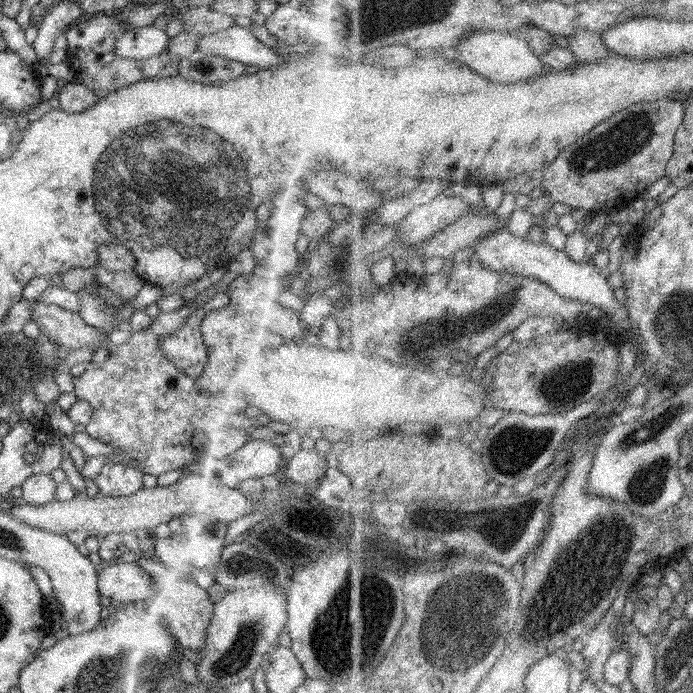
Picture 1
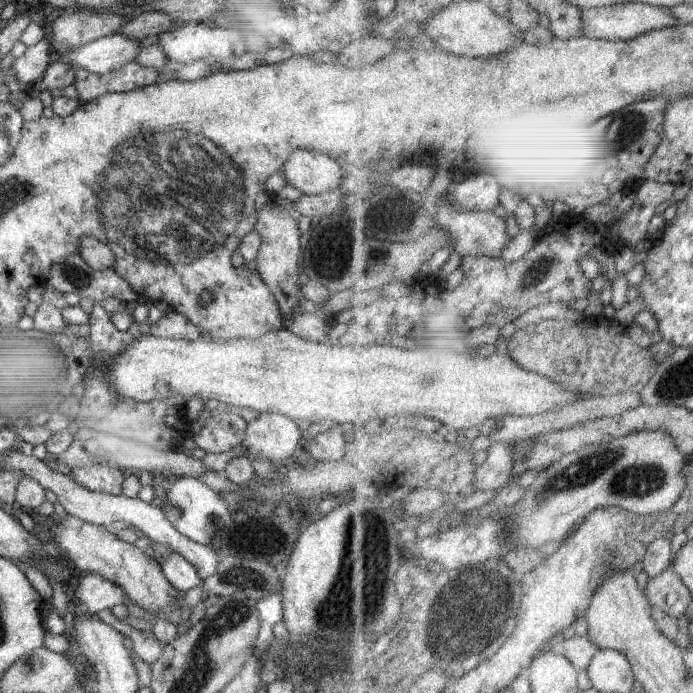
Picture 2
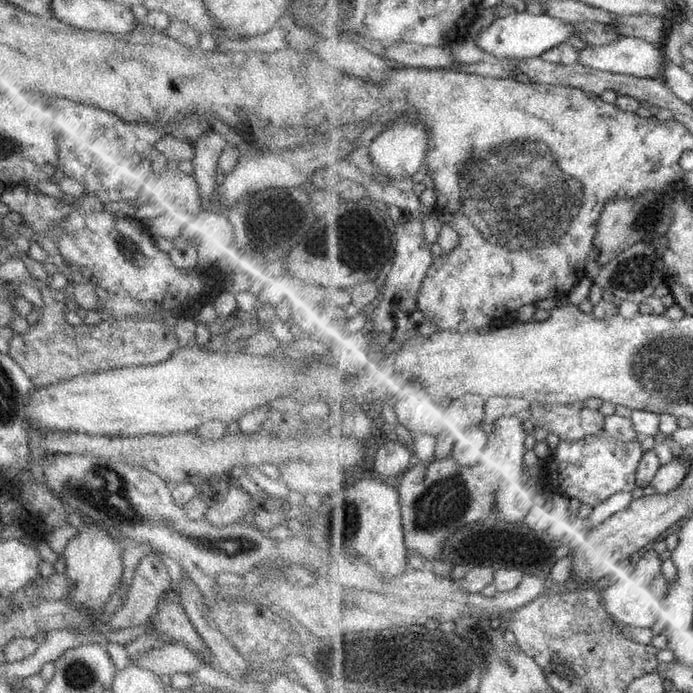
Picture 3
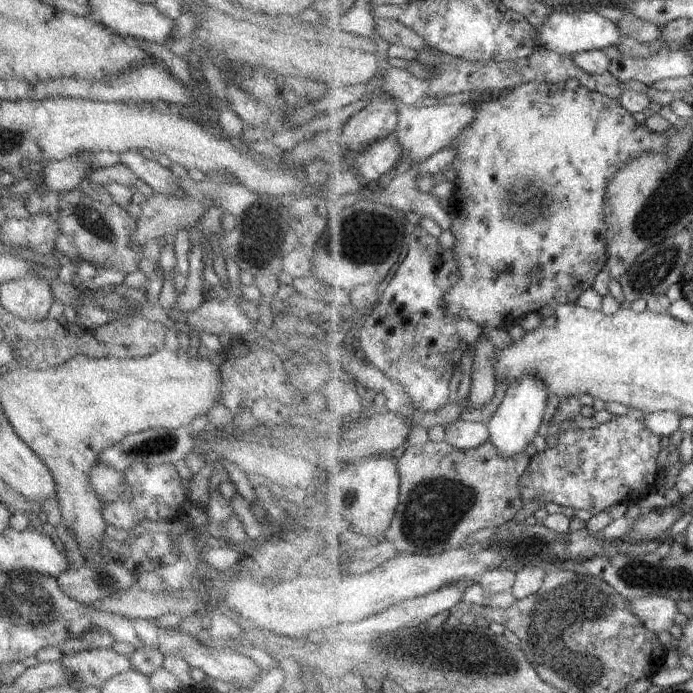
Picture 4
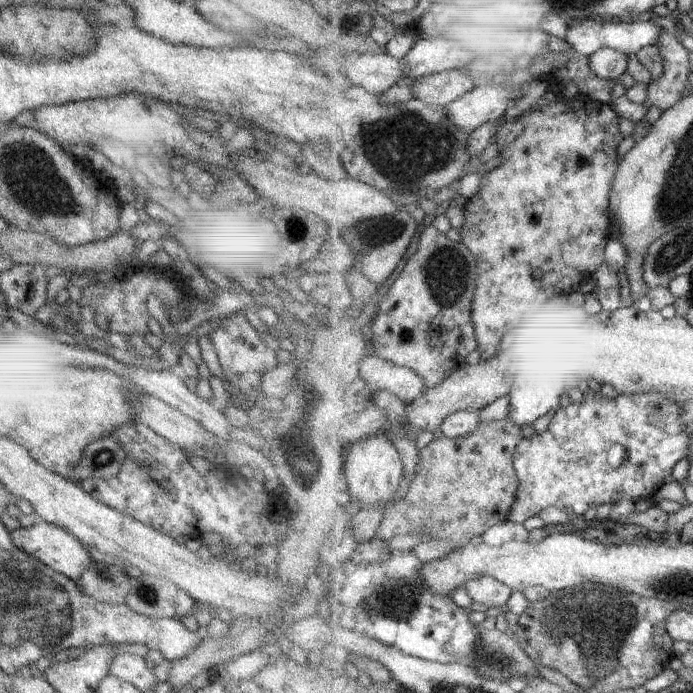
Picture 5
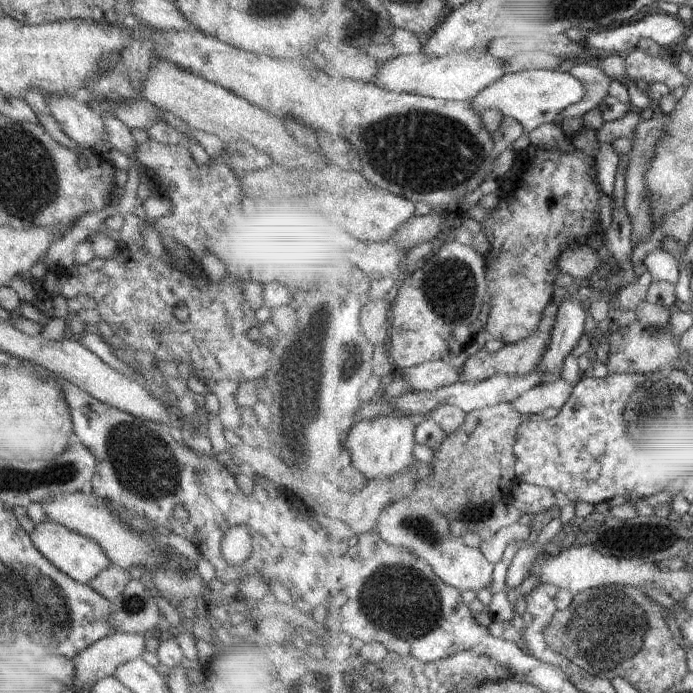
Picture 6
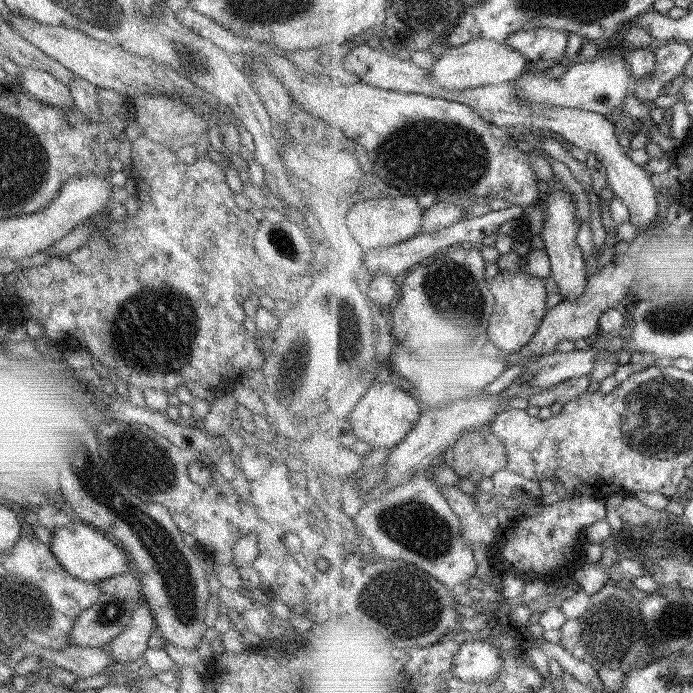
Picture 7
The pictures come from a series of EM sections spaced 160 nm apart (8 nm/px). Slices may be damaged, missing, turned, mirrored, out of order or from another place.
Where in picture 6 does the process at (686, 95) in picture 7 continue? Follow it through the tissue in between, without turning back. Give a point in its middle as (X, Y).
(641, 67)

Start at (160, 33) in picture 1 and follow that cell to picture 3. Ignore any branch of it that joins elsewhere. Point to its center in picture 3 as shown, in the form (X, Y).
(631, 55)

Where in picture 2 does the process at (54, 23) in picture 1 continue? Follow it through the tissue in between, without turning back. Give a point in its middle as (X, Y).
(29, 67)

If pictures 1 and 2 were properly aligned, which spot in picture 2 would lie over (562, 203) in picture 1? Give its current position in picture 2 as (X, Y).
(564, 197)

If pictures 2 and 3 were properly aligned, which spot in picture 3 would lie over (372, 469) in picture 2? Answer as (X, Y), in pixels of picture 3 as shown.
(323, 472)

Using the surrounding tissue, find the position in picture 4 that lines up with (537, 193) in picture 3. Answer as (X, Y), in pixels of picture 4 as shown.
(540, 196)

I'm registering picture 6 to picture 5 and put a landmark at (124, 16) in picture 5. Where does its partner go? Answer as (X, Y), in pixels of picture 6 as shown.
(124, 16)

